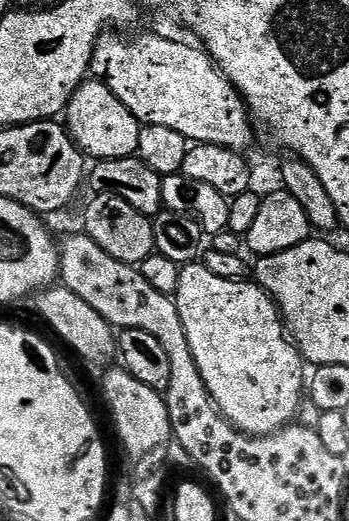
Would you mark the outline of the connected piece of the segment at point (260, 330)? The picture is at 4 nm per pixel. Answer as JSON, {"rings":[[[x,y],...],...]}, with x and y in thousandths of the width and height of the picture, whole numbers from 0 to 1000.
{"rings":[[[547,505],[524,509],[516,514],[516,539],[504,543],[504,559],[493,572],[499,585],[510,591],[516,620],[527,628],[527,643],[539,651],[539,666],[550,674],[550,689],[573,712],[573,720],[590,737],[593,750],[602,752],[602,766],[613,772],[628,795],[645,800],[670,821],[685,823],[691,831],[713,831],[722,839],[768,839],[788,831],[794,823],[814,823],[845,806],[854,789],[854,777],[871,760],[871,695],[865,679],[854,674],[854,664],[825,645],[825,633],[808,614],[808,603],[797,599],[794,585],[782,574],[768,568],[762,557],[725,537],[702,539],[645,539],[607,520],[596,520],[587,505]]]}

